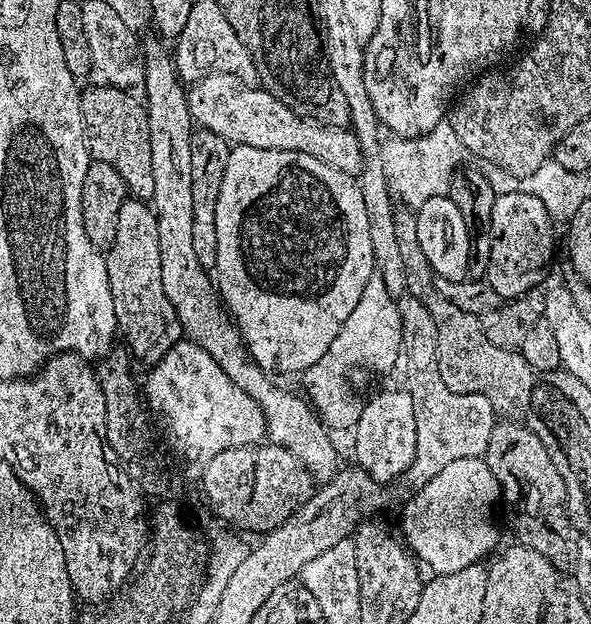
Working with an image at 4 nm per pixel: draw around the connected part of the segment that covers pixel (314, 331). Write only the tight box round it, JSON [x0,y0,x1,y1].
[215,144,375,374]

